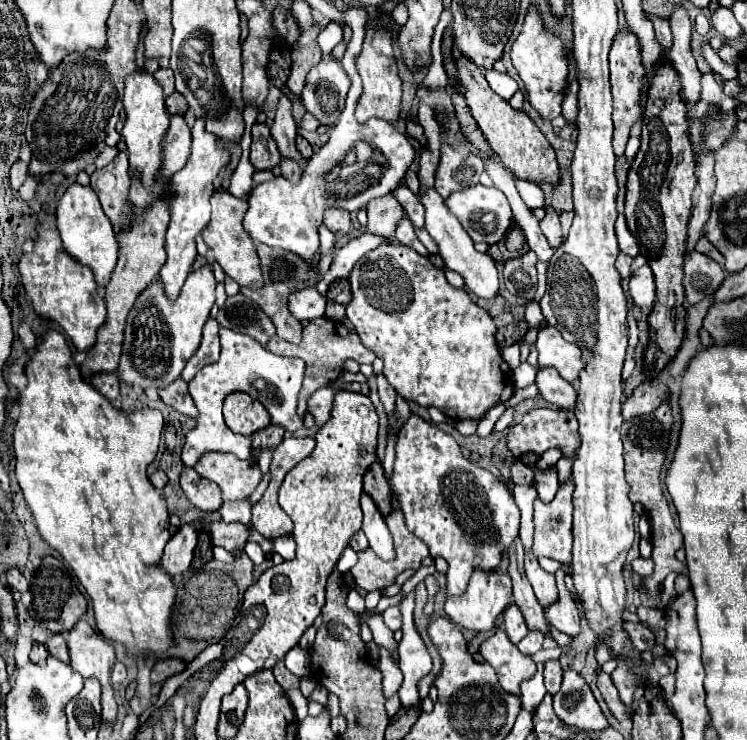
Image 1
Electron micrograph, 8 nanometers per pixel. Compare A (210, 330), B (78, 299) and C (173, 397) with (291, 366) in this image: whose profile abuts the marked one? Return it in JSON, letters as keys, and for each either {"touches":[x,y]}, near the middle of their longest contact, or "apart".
{"A":{"touches":[213,361]},"B":"apart","C":{"touches":[193,400]}}

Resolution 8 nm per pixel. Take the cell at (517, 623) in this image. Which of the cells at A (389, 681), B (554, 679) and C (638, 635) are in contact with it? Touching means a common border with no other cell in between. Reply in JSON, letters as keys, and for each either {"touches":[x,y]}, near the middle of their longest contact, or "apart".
{"A":"apart","B":"apart","C":"apart"}

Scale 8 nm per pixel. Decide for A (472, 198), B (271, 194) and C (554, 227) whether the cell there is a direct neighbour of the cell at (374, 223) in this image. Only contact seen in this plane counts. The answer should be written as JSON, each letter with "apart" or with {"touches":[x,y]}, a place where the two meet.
{"A":"apart","B":{"touches":[378,196]},"C":"apart"}

